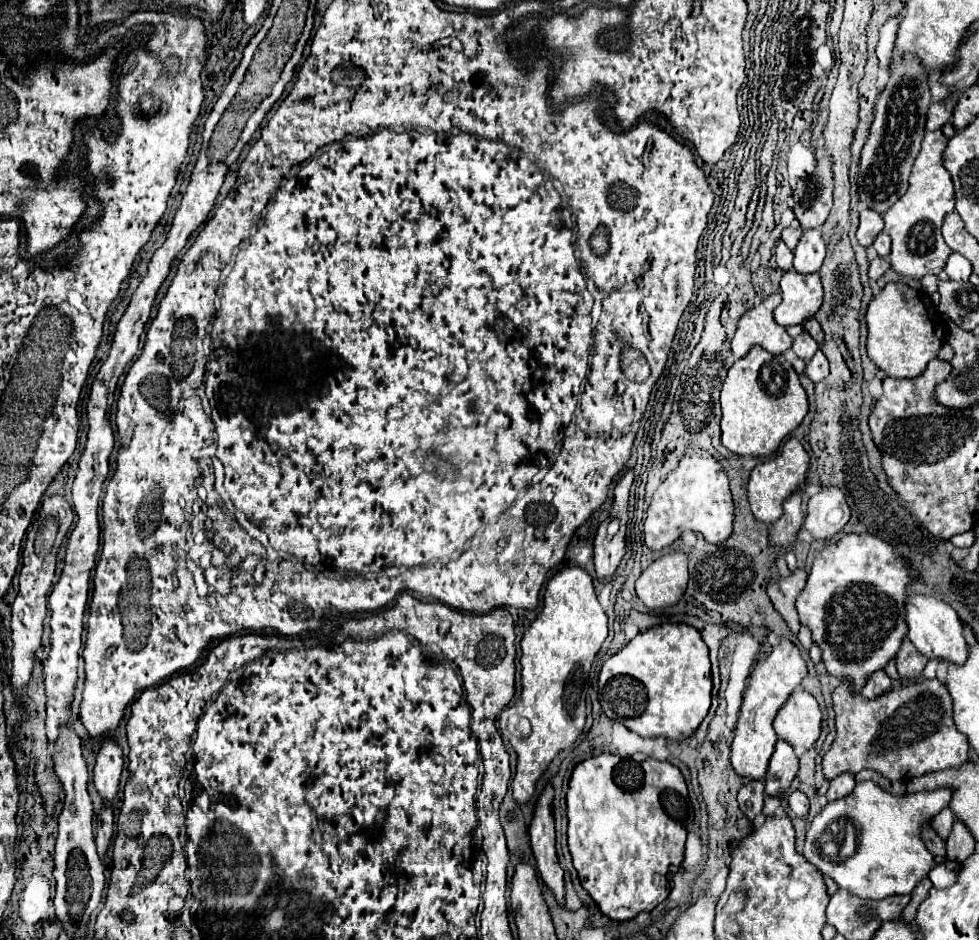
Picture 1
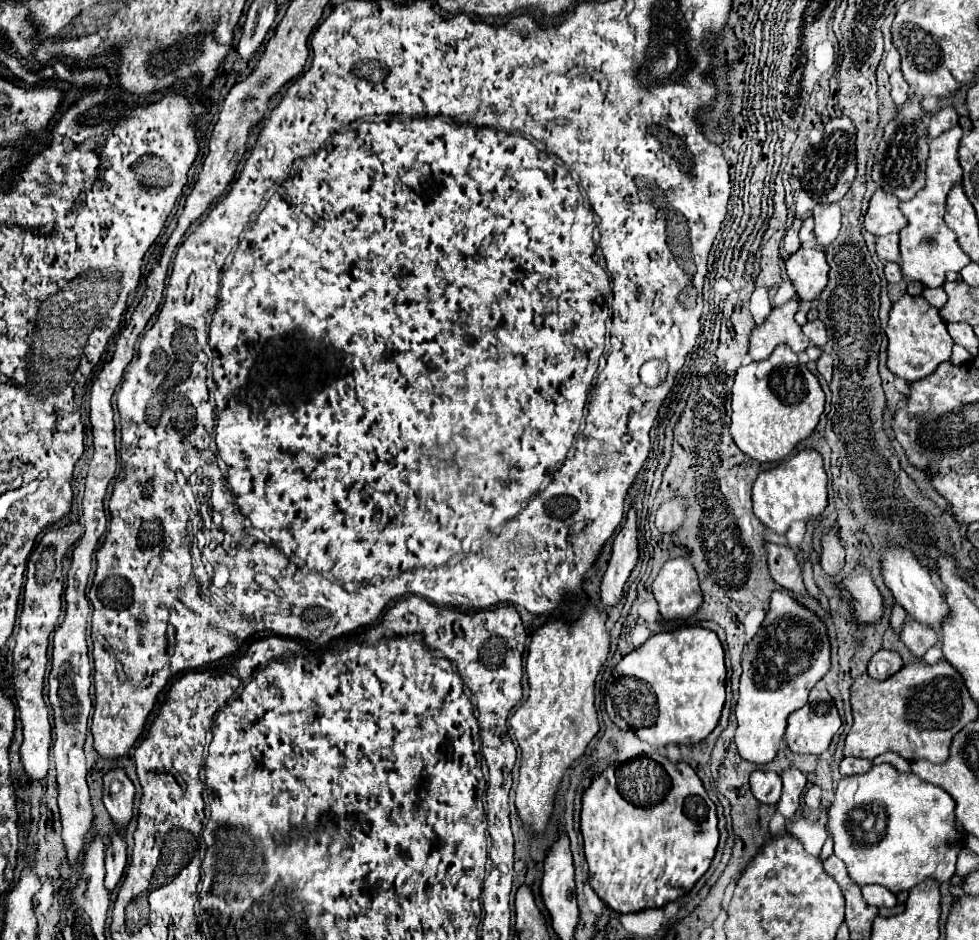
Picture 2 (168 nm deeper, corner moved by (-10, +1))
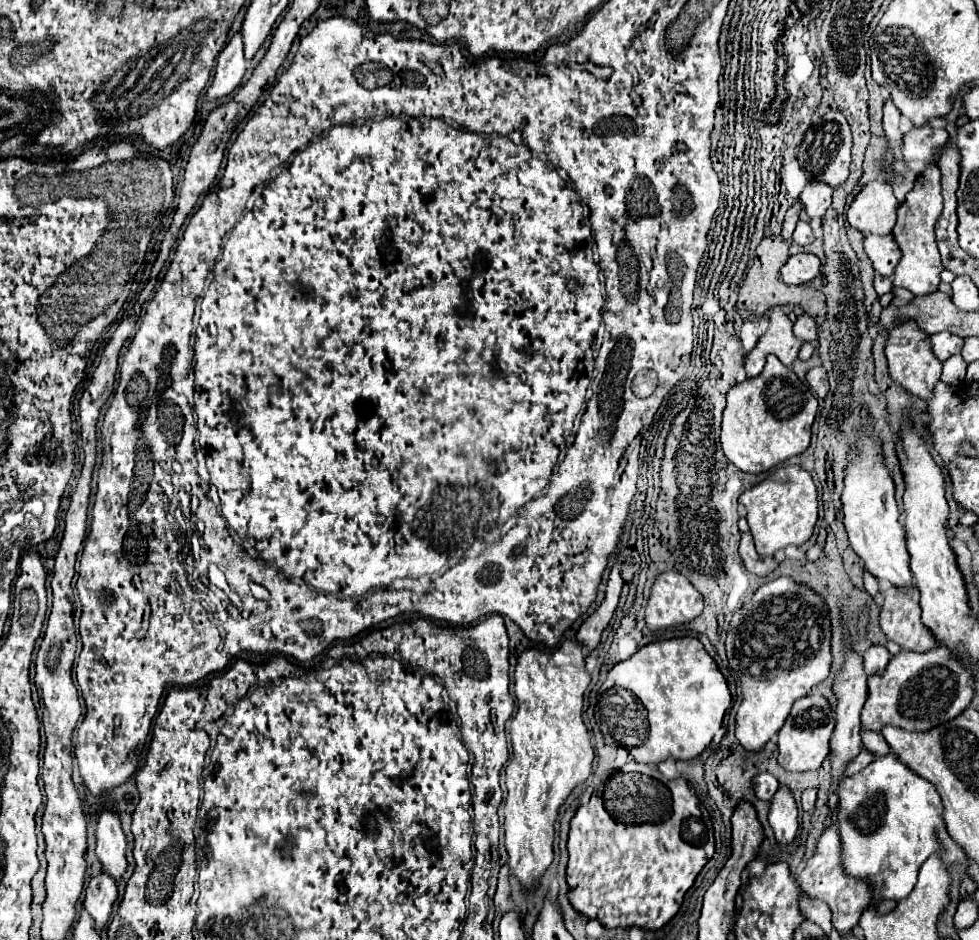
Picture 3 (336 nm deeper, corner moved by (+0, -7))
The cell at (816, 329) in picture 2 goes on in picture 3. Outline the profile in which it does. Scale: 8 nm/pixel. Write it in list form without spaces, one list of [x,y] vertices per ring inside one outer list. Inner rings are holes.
[[[802,314],[794,324],[794,334],[802,342],[814,342],[816,340],[816,322],[814,322],[814,318],[808,316],[808,314]]]

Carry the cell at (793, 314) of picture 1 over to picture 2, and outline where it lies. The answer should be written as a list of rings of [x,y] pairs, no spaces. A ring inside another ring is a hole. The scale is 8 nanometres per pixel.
[[[800,248],[786,260],[786,274],[802,300],[816,300],[828,282],[826,254],[818,248]]]

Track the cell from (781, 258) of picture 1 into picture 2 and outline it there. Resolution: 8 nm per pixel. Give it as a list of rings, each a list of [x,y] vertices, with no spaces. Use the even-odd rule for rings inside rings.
[[[794,220],[794,224],[790,226],[790,230],[786,232],[786,238],[784,238],[784,248],[794,254],[798,248],[800,248],[800,240],[798,240],[798,232],[800,232],[800,226],[802,226],[802,220]]]

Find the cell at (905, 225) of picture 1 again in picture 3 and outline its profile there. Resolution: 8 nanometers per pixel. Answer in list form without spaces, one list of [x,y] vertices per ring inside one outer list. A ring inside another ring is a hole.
[[[950,144],[938,148],[934,152],[934,162],[920,174],[920,178],[916,180],[912,192],[908,192],[906,200],[898,206],[898,222],[892,230],[892,236],[902,252],[902,260],[898,262],[896,270],[894,270],[894,286],[896,288],[906,288],[916,296],[924,296],[930,294],[934,290],[938,290],[940,284],[940,272],[944,270],[942,262],[940,262],[940,254],[936,248],[936,238],[934,238],[934,224],[942,212],[942,194],[940,194],[940,168],[938,168],[938,160],[942,156],[942,152],[948,148]]]

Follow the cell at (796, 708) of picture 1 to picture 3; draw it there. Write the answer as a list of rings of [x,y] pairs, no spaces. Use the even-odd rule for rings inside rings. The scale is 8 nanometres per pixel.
[[[808,694],[794,702],[782,730],[778,730],[778,764],[788,772],[804,772],[804,770],[818,770],[824,758],[830,752],[830,734],[834,730],[834,716],[830,710],[828,700],[822,694]]]

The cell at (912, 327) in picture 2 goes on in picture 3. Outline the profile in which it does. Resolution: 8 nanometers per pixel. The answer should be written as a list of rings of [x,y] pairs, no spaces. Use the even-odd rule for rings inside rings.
[[[914,320],[896,322],[890,328],[888,342],[886,342],[886,360],[888,360],[888,374],[890,374],[892,382],[896,382],[906,392],[910,392],[922,400],[932,398],[932,390],[934,390],[936,382],[940,380],[942,362],[932,352],[930,334],[922,334],[922,330],[918,330],[918,322],[914,322]]]

